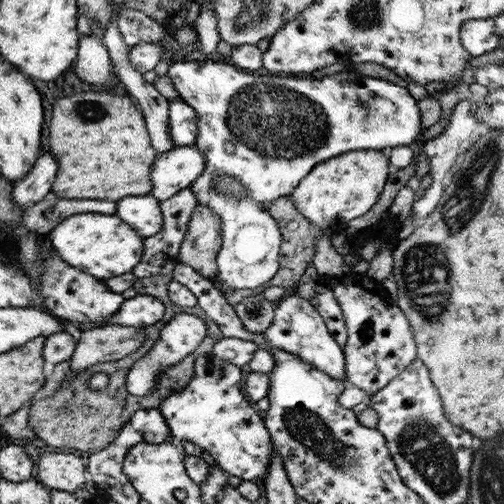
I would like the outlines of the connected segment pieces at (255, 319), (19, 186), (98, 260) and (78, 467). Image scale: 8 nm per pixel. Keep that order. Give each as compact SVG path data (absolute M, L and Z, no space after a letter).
M259 295L242 299L233 307L245 326L244 330L250 334L264 333L271 325L275 315L275 306L272 301L265 300Z
M50 154L40 156L25 177L12 182L10 195L13 202L25 209L33 203L44 200L56 178L56 166L58 162Z
M74 214L48 235L64 262L102 281L132 272L143 255L143 237L115 214Z
M43 453L38 461L38 477L45 487L74 492L85 484L87 466L73 453Z

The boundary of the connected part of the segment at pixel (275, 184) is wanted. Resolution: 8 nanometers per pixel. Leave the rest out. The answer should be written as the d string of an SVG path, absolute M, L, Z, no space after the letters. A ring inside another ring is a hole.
M216 58L206 61L179 61L170 65L167 75L172 79L177 92L177 98L186 104L189 104L197 114L198 136L196 136L195 145L201 151L206 164L202 174L196 178L191 187L191 191L196 195L196 200L199 204L209 206L214 214L221 218L222 229L222 244L221 249L217 254L217 268L219 274L219 286L226 288L227 293L230 289L255 289L265 286L270 282L279 269L279 252L282 244L281 230L278 223L270 216L267 211L267 206L276 199L286 198L291 196L293 190L298 186L298 183L304 178L317 164L324 162L326 159L344 154L353 150L386 150L386 148L394 148L397 146L413 145L415 138L420 134L420 107L419 100L412 97L408 88L396 85L385 79L368 77L361 73L345 70L341 73L325 76L322 79L316 79L307 75L291 76L263 73L256 74L239 70L232 65L228 65L223 61L218 61ZM220 175L230 175L238 178L246 188L244 195L234 196L226 192L217 192L215 190L215 178Z

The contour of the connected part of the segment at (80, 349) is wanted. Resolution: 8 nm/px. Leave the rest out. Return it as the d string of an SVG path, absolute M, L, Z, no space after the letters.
M121 324L100 325L84 330L70 360L73 375L100 362L124 359L146 341L143 327Z

